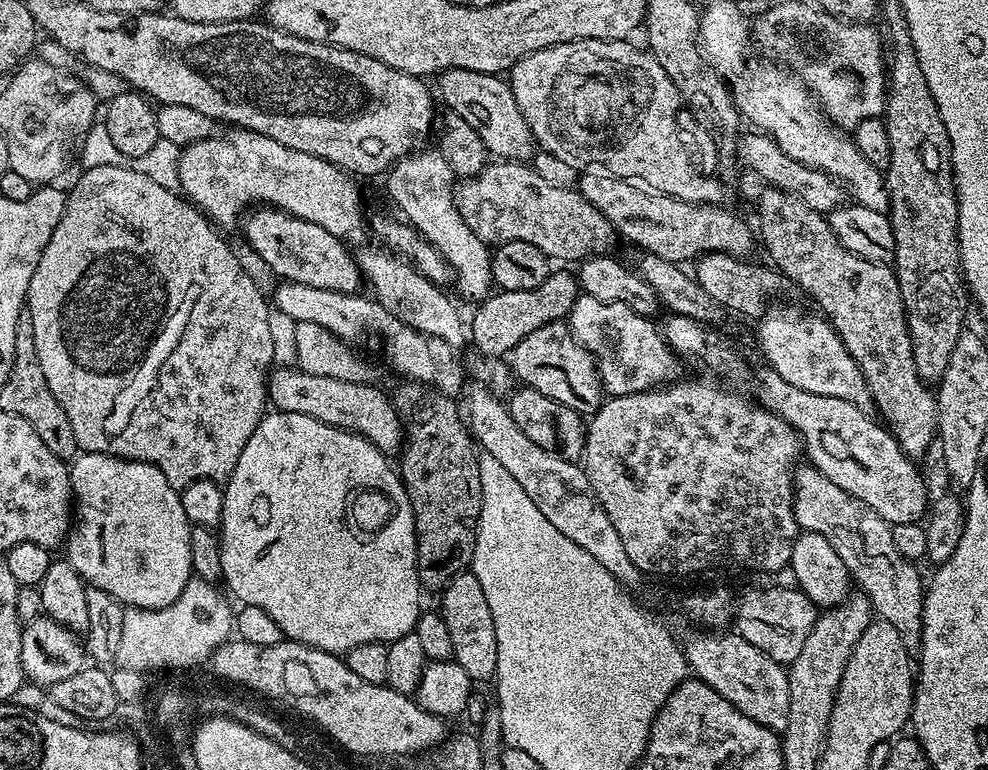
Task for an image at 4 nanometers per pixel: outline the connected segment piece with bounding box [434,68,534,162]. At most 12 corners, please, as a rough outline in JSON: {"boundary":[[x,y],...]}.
{"boundary":[[490,72],[439,73],[445,109],[504,162],[531,161],[512,85]]}

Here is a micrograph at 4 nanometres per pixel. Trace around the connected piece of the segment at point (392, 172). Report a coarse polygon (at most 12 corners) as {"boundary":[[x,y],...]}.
{"boundary":[[439,147],[388,169],[395,211],[479,302],[492,252],[458,212]]}

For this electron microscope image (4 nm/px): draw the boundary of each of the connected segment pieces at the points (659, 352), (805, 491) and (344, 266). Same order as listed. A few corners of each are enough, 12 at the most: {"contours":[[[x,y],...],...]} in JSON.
{"contours":[[[584,293],[569,328],[609,397],[681,379],[683,361],[625,303]],[[812,463],[797,525],[834,546],[904,647],[919,649],[925,581],[892,525]],[[280,208],[243,239],[281,281],[342,294],[362,277],[345,241]]]}

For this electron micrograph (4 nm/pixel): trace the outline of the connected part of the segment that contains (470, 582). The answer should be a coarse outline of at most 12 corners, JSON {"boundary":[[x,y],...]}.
{"boundary":[[472,571],[439,593],[452,659],[473,682],[495,681],[498,634]]}

